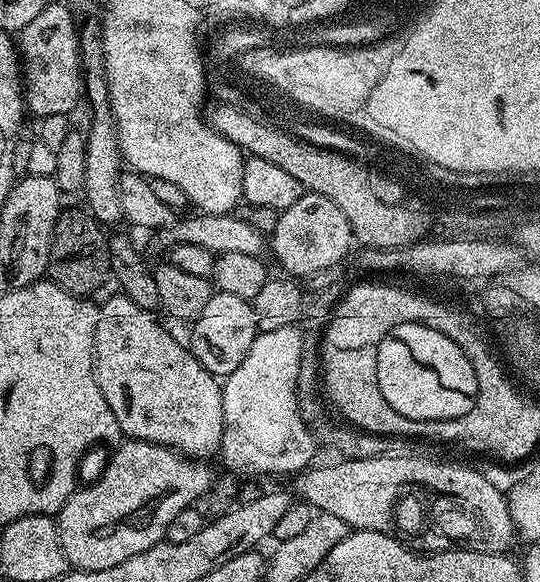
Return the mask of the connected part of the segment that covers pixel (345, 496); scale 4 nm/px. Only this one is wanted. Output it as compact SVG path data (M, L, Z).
M406 450L382 457L338 459L338 464L325 464L322 468L310 466L298 473L292 491L304 503L317 512L335 514L343 518L350 530L362 532L388 532L398 537L414 536L433 546L456 546L471 552L508 553L515 541L513 519L509 513L509 501L504 491L500 492L487 477L465 464L452 464L449 460L432 460L429 456L412 456Z

